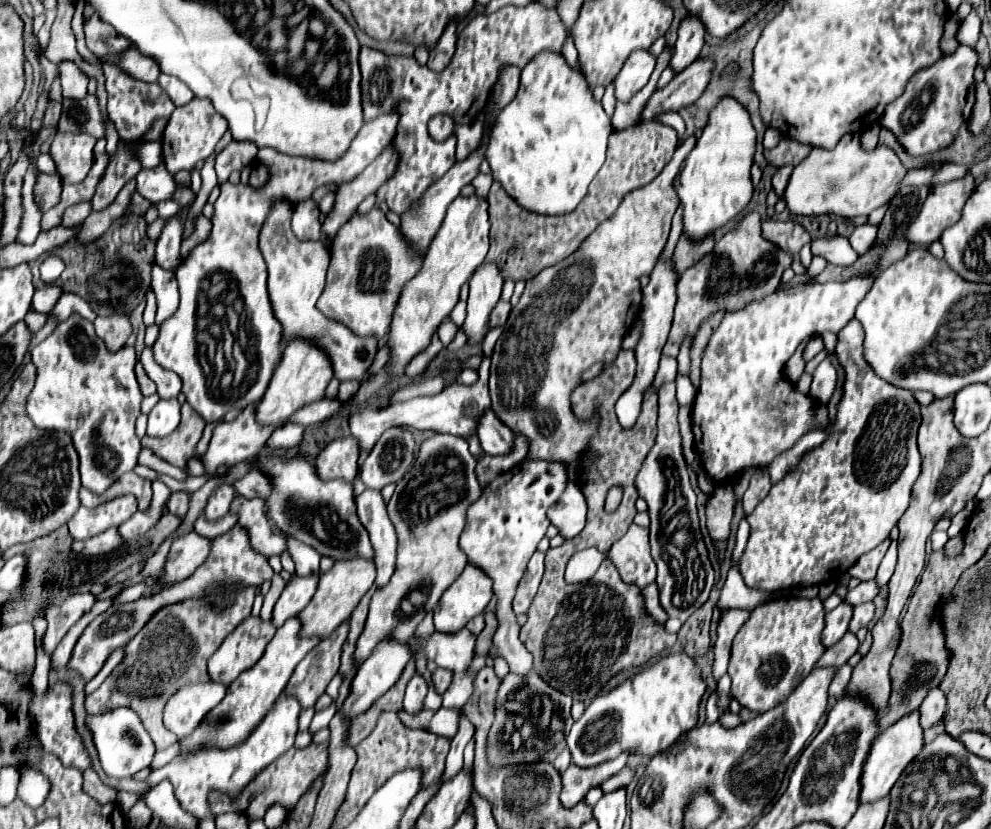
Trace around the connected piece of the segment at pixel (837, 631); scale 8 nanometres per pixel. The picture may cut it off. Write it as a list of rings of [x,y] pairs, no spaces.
[[[841,602],[835,610],[827,612],[825,616],[825,630],[823,630],[823,644],[829,648],[833,646],[849,628],[849,618],[853,614],[853,606],[849,606],[849,602]]]

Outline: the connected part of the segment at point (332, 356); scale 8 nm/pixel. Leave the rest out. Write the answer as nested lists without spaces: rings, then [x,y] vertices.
[[[279,202],[269,212],[261,234],[259,234],[259,248],[267,262],[269,270],[269,298],[273,304],[275,318],[283,326],[283,336],[287,342],[297,338],[309,338],[315,346],[325,350],[327,358],[331,360],[333,372],[337,380],[365,380],[367,368],[375,356],[377,340],[375,338],[359,338],[341,322],[333,322],[325,318],[317,308],[315,302],[325,288],[325,274],[329,266],[329,250],[321,242],[301,242],[291,232],[291,202]]]

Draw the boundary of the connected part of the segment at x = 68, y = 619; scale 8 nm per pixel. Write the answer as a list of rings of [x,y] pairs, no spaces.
[[[91,592],[87,594],[75,594],[71,596],[69,600],[61,602],[61,604],[55,604],[55,606],[49,606],[47,612],[45,612],[45,620],[47,620],[47,630],[43,634],[43,640],[41,640],[41,646],[47,654],[51,654],[59,640],[67,634],[67,630],[83,616],[87,614],[93,604],[97,602],[97,596],[93,596]]]

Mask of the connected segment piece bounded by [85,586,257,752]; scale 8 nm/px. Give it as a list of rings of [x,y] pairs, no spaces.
[[[245,586],[245,590],[237,590],[237,600],[233,600],[233,610],[229,610],[229,614],[213,614],[213,604],[205,602],[203,596],[189,598],[187,602],[177,602],[173,606],[163,606],[161,610],[157,610],[157,614],[153,614],[153,618],[127,644],[121,664],[93,694],[85,698],[85,710],[89,714],[99,714],[115,706],[137,706],[143,724],[157,746],[157,752],[175,744],[175,734],[167,730],[161,720],[161,708],[165,700],[185,682],[203,682],[209,678],[207,658],[221,646],[225,636],[251,614],[255,592],[255,586]]]

